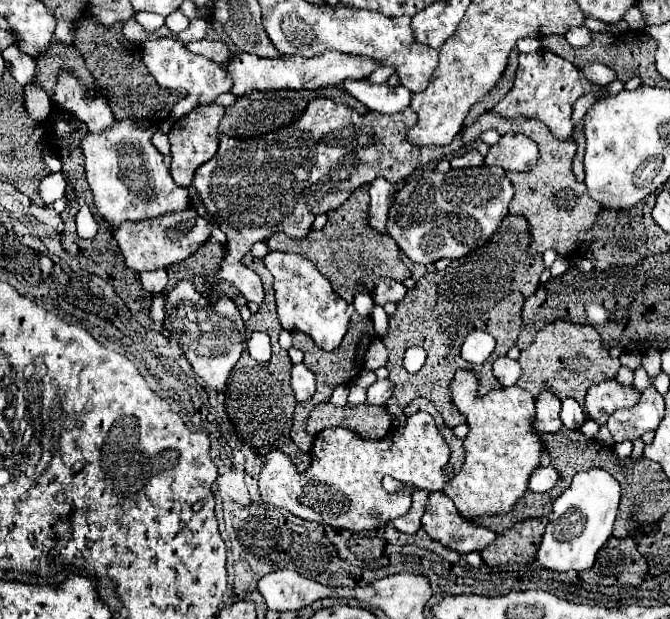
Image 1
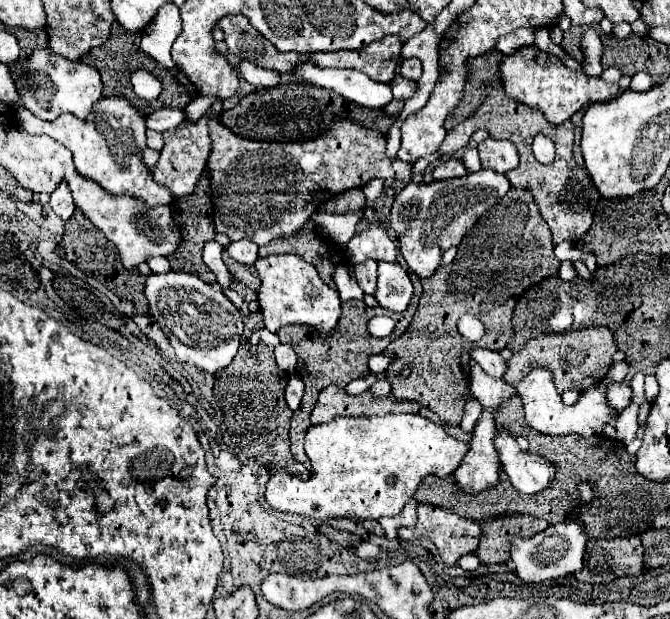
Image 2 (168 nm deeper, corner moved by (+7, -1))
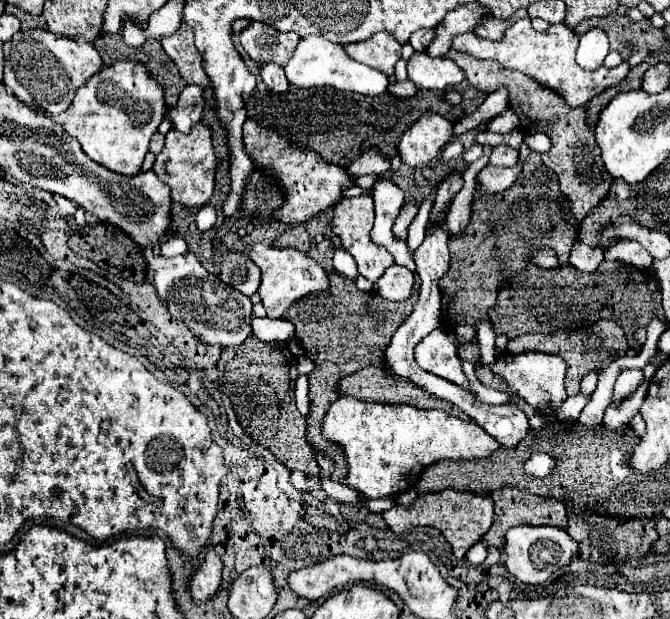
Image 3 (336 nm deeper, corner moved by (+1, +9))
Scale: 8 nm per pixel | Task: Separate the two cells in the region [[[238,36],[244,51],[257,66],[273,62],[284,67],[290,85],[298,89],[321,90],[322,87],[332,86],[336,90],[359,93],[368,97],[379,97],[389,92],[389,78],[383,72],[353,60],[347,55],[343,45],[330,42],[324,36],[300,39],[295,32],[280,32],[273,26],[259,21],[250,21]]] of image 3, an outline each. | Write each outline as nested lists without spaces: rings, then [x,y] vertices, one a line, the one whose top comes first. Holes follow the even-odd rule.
[[[250,21],[238,36],[244,51],[257,66],[273,62],[285,67],[300,42],[297,33],[280,32],[259,21]]]
[[[310,36],[300,39],[284,69],[290,85],[294,85],[298,89],[321,90],[322,87],[332,86],[336,90],[359,93],[368,97],[379,97],[388,93],[390,87],[389,78],[383,72],[353,60],[345,52],[343,45],[330,42],[324,36]]]

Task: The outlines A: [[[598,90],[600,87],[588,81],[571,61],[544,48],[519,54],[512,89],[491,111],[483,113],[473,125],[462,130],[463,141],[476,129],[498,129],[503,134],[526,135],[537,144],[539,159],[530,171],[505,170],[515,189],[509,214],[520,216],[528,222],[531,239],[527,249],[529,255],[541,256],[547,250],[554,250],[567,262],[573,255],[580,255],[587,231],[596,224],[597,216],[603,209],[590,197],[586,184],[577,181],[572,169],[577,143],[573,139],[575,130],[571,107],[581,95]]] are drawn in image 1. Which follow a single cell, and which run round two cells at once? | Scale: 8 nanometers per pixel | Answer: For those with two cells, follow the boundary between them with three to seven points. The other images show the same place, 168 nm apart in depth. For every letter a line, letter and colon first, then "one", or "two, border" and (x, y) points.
A: two, border (489, 111), (507, 119), (537, 118), (557, 138), (563, 140), (572, 137)

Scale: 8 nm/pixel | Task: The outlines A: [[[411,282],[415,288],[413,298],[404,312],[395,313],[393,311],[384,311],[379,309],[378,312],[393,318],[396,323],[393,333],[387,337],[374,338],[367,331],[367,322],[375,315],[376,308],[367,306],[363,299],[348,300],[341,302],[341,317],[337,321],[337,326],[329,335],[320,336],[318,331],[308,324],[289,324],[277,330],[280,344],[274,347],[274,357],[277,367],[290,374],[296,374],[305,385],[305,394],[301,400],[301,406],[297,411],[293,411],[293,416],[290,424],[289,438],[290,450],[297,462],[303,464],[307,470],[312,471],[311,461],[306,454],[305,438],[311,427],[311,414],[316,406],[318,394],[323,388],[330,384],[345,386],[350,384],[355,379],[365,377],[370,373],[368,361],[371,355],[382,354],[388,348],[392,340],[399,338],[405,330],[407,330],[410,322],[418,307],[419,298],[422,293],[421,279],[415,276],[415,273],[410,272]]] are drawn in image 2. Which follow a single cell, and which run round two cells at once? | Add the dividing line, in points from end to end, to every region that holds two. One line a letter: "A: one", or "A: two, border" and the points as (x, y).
A: two, border (280, 343), (287, 343), (295, 352), (297, 357), (295, 373)

